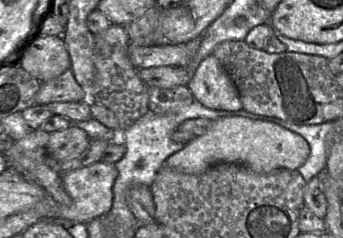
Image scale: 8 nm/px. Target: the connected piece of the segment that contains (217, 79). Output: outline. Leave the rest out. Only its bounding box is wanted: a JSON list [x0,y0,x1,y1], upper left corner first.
[187,55,243,111]

